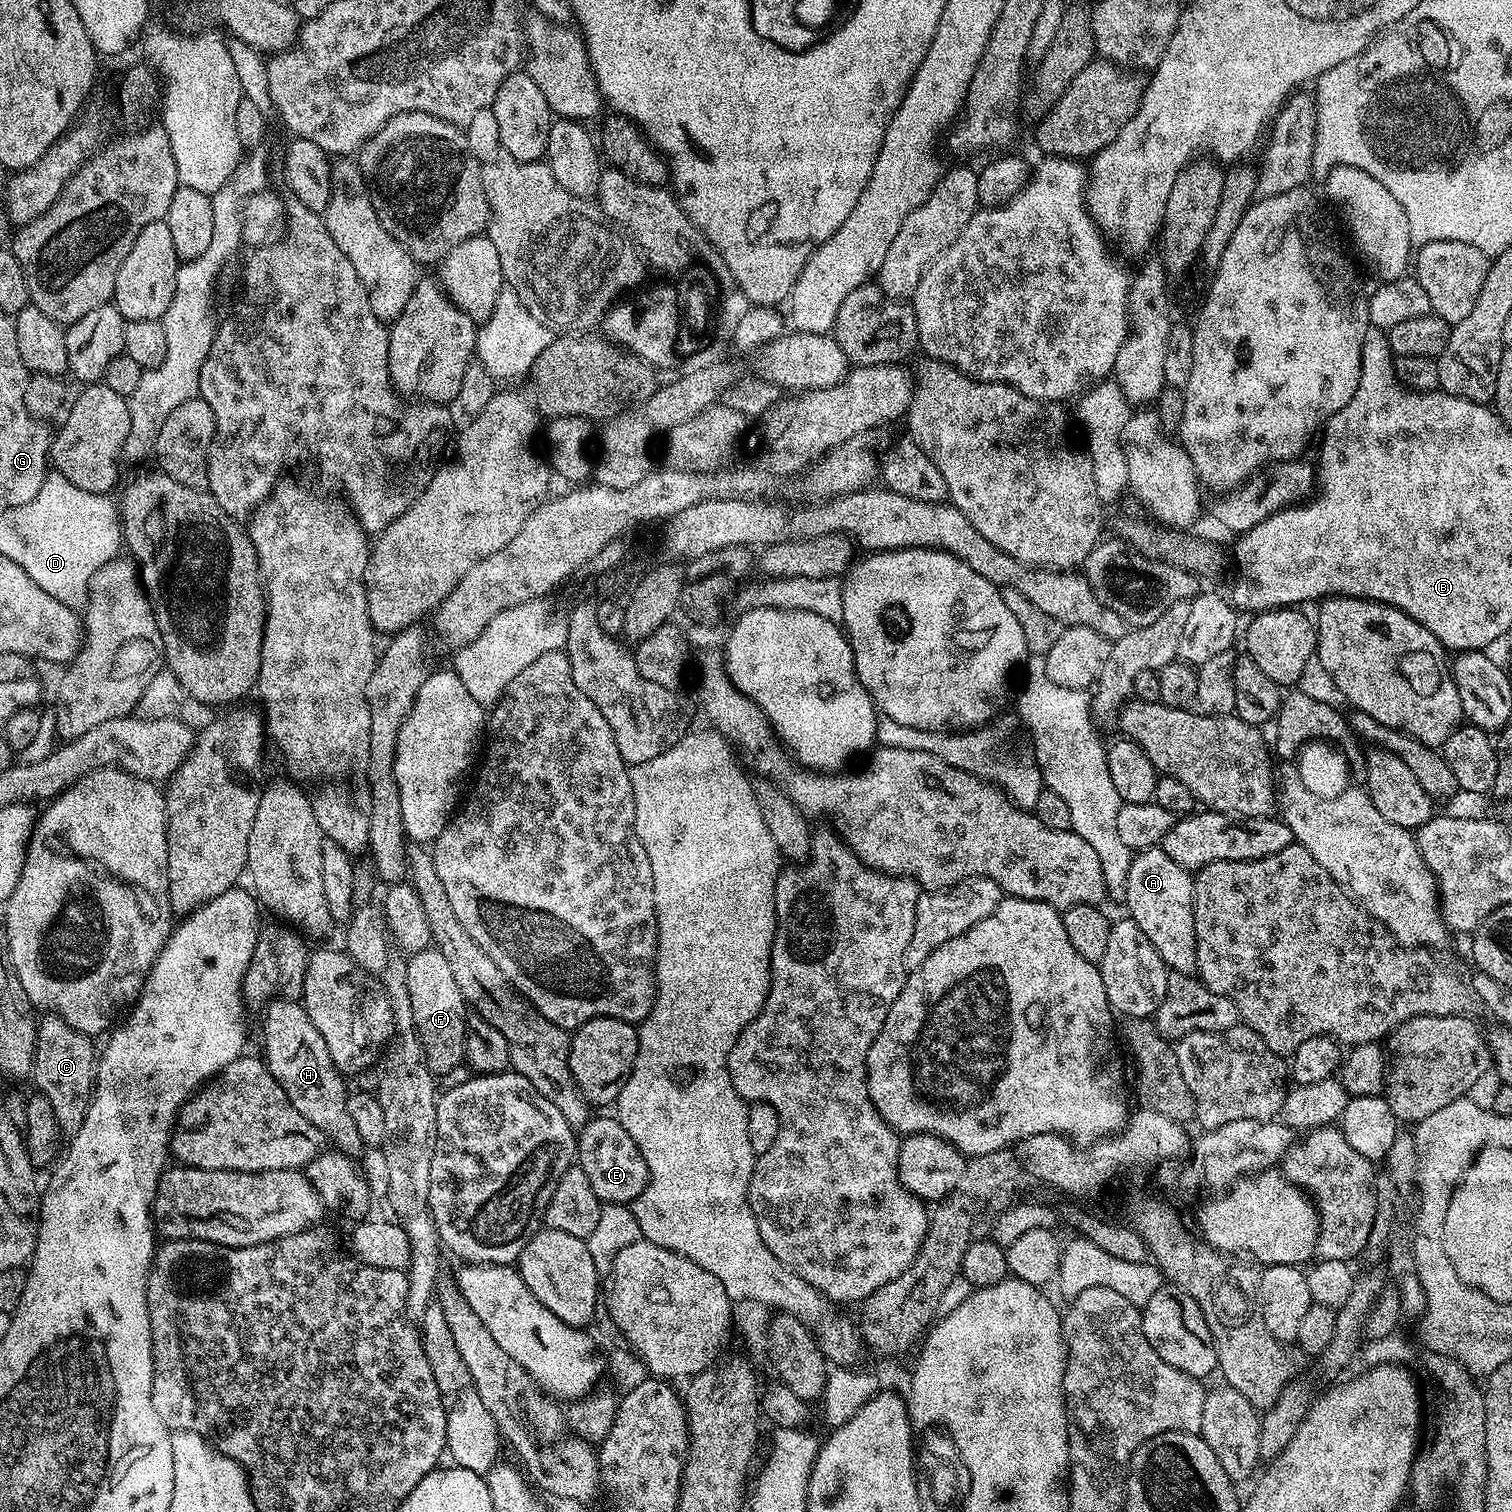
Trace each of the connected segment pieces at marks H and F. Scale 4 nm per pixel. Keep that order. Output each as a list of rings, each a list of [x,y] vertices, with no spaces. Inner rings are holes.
[[[277,998],[264,1005],[262,1015],[262,1059],[270,1074],[274,1074],[278,1086],[286,1091],[290,1104],[298,1110],[298,1114],[313,1123],[337,1151],[353,1160],[359,1159],[366,1146],[351,1121],[348,1108],[350,1094],[345,1084],[347,1081],[334,1066],[334,1058],[330,1058],[330,1050],[326,1050],[326,1042],[322,1039],[322,1034],[318,1034],[314,1022],[310,1022],[310,1014],[306,1014],[303,1003],[296,998]]]
[[[435,946],[411,953],[407,962],[406,990],[410,994],[410,1010],[414,1014],[416,1038],[424,1051],[428,1071],[443,1078],[447,1072],[452,1072],[459,1064],[465,1063],[464,1043],[470,1009],[464,1003],[462,990],[458,990],[458,982],[450,970],[450,962],[442,958]]]

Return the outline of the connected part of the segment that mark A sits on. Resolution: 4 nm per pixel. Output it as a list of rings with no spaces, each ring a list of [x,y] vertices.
[[[1163,847],[1142,848],[1132,857],[1130,874],[1126,874],[1126,886],[1122,897],[1123,903],[1128,903],[1127,915],[1138,926],[1138,930],[1142,930],[1146,938],[1150,938],[1164,965],[1171,971],[1189,974],[1196,971],[1196,939],[1192,913],[1193,879],[1193,873],[1187,868],[1178,866],[1178,862],[1174,862],[1174,858],[1170,858],[1170,854],[1166,854]]]

